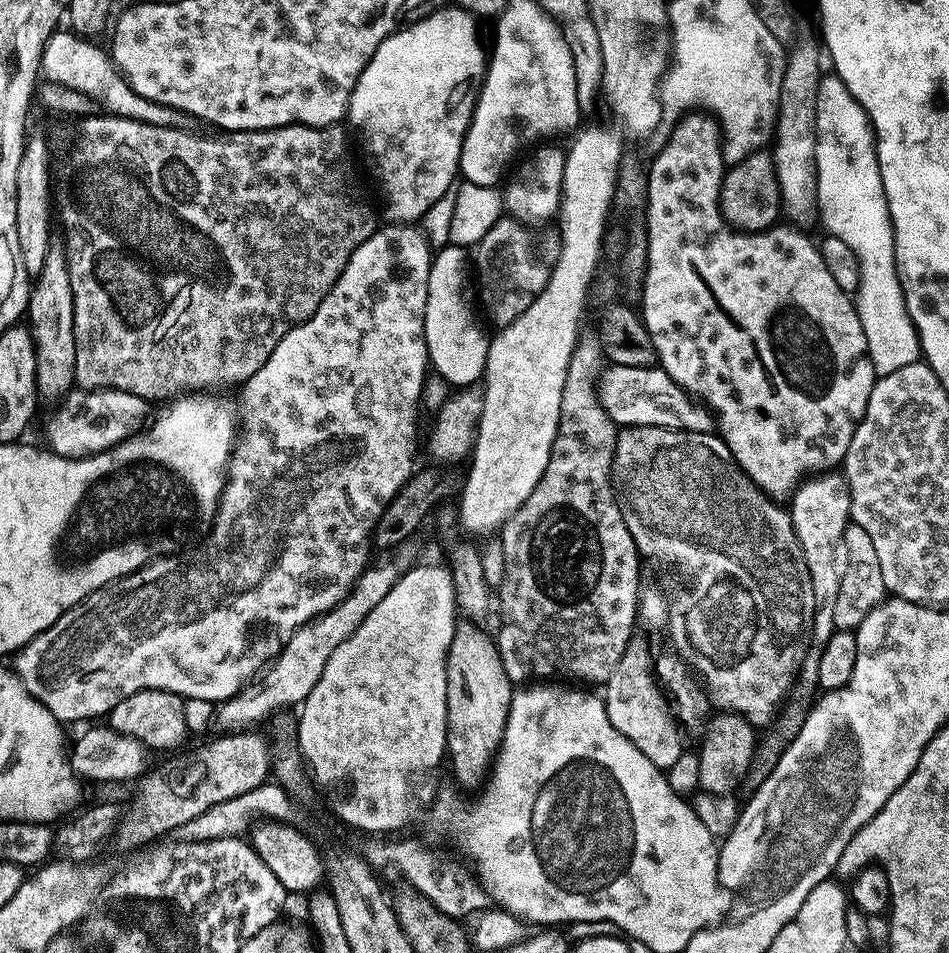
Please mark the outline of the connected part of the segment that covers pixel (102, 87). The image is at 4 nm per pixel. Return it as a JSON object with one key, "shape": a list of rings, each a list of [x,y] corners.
{"shape":[[[57,30],[46,42],[42,72],[49,81],[71,89],[73,93],[80,93],[89,101],[97,100],[105,104],[109,113],[125,116],[134,120],[142,120],[145,124],[157,126],[176,126],[181,123],[181,113],[167,104],[158,104],[138,94],[125,79],[124,73],[117,67],[115,61],[107,51],[100,52],[100,48],[88,38],[81,38],[72,30]]]}

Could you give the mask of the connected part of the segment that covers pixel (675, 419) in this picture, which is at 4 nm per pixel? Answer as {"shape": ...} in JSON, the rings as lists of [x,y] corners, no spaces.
{"shape":[[[612,364],[611,366],[605,367],[603,371],[600,372],[598,376],[598,393],[600,405],[603,408],[606,406],[606,398],[612,398],[612,396],[618,394],[618,392],[622,394],[624,390],[626,390],[626,392],[634,390],[634,392],[638,392],[638,394],[646,394],[646,390],[652,390],[652,392],[648,392],[648,400],[652,400],[652,410],[650,410],[650,414],[646,416],[644,426],[678,428],[681,432],[709,431],[709,413],[705,411],[703,407],[697,406],[688,393],[672,381],[670,374],[666,374],[663,368],[659,366],[639,368],[638,366]]]}

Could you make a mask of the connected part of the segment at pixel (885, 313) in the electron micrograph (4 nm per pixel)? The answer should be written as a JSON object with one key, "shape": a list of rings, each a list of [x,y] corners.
{"shape":[[[825,75],[818,86],[818,110],[816,111],[816,177],[818,178],[818,213],[819,223],[824,223],[824,232],[830,236],[842,238],[860,263],[860,285],[854,293],[854,303],[862,330],[866,334],[868,357],[877,377],[890,374],[902,366],[909,366],[921,359],[920,339],[916,327],[912,324],[910,314],[906,310],[906,302],[902,294],[900,279],[896,273],[896,247],[892,233],[892,219],[888,213],[886,194],[880,177],[880,167],[876,157],[876,134],[872,131],[872,123],[862,110],[862,106],[846,90],[839,76]]]}

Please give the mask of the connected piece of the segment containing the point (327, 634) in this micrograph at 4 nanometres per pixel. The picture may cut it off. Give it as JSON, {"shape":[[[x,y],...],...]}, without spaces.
{"shape":[[[372,566],[365,570],[357,580],[355,588],[341,604],[335,604],[331,612],[308,621],[292,634],[284,643],[280,655],[272,661],[258,682],[249,683],[237,696],[232,696],[219,705],[219,722],[221,720],[222,723],[229,724],[228,728],[232,730],[248,730],[256,726],[252,724],[258,723],[259,720],[265,721],[279,710],[289,709],[290,704],[303,704],[310,690],[314,690],[318,678],[322,678],[322,670],[330,654],[334,654],[334,650],[338,650],[338,646],[342,646],[342,642],[346,642],[346,638],[350,638],[350,634],[354,634],[354,630],[362,626],[366,614],[370,614],[370,610],[374,610],[374,606],[378,606],[378,602],[386,598],[393,583],[394,575],[392,576],[388,568]]]}

